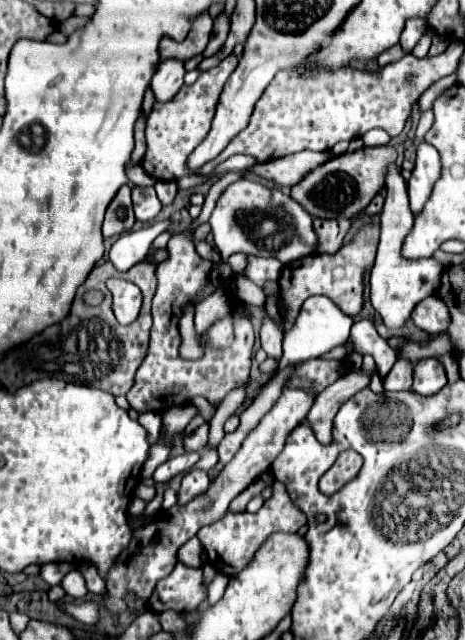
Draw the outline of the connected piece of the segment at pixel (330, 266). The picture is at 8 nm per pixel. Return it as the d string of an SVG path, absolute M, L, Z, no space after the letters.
M367 223L335 255L307 255L303 259L297 259L297 261L285 265L283 273L279 277L281 299L285 301L285 307L287 307L287 313L283 315L285 329L291 329L303 301L311 295L327 295L339 305L339 309L343 313L347 313L351 317L359 315L363 309L363 303L365 303L363 277L365 277L365 271L371 269L375 263L377 243L379 243L379 225Z

